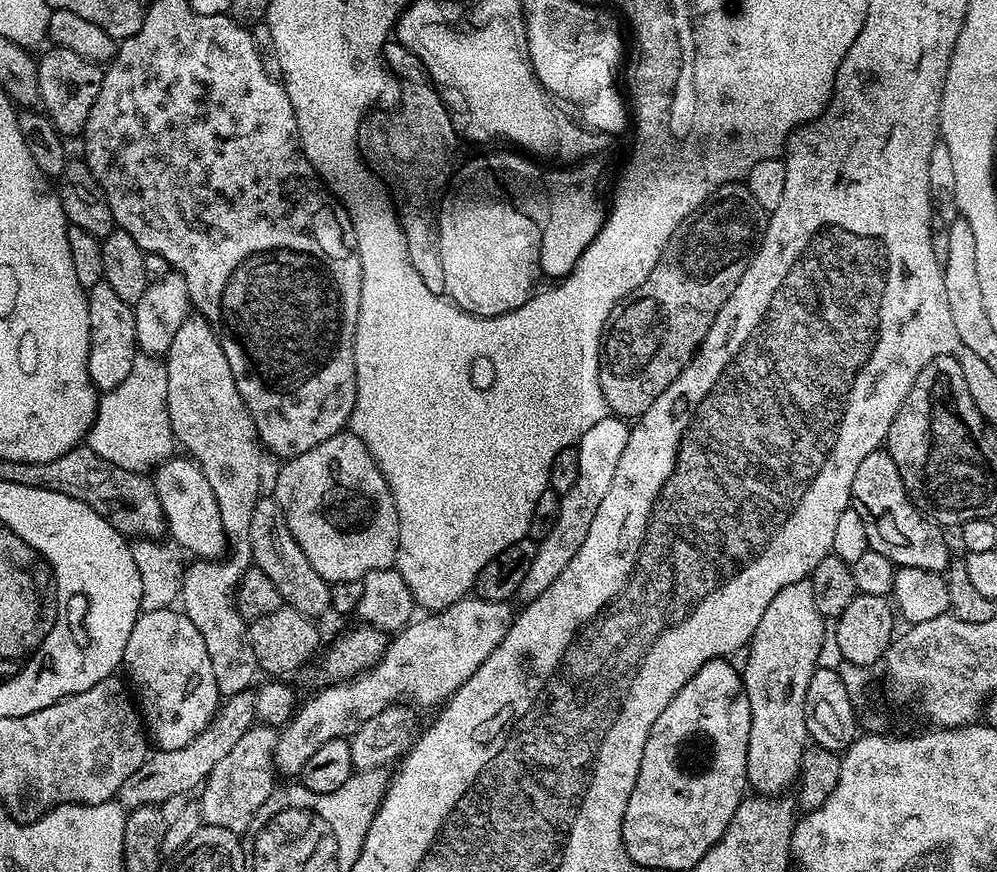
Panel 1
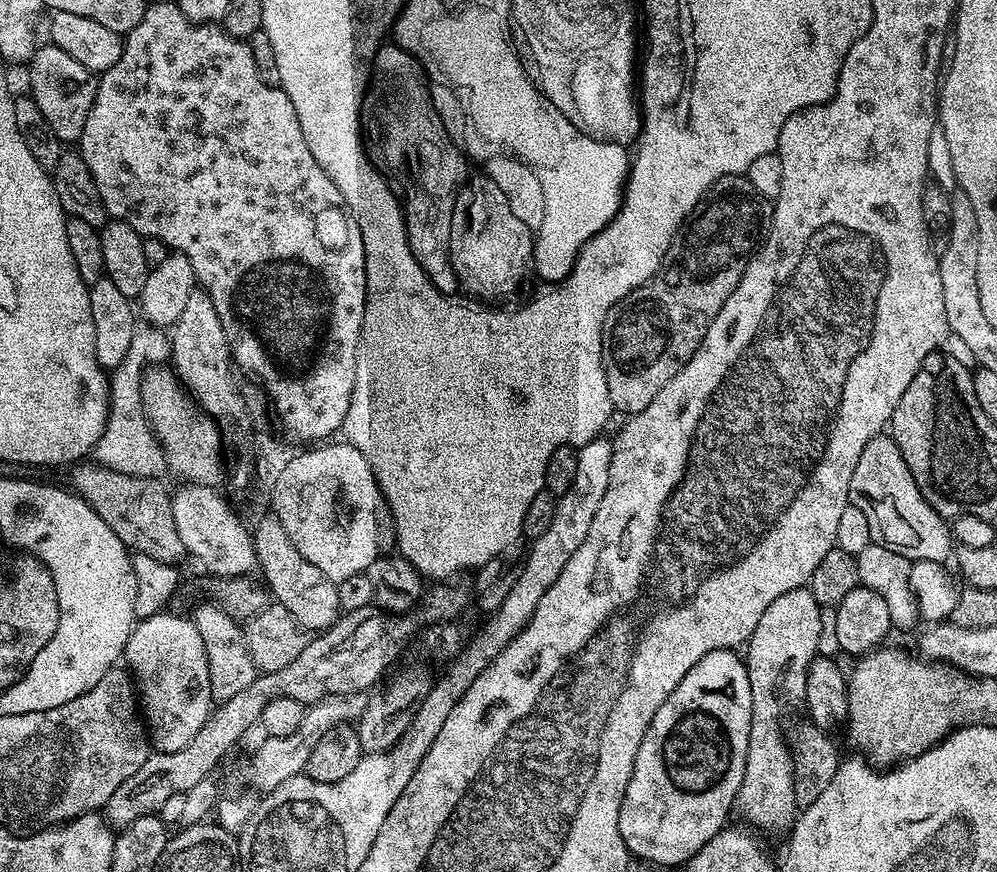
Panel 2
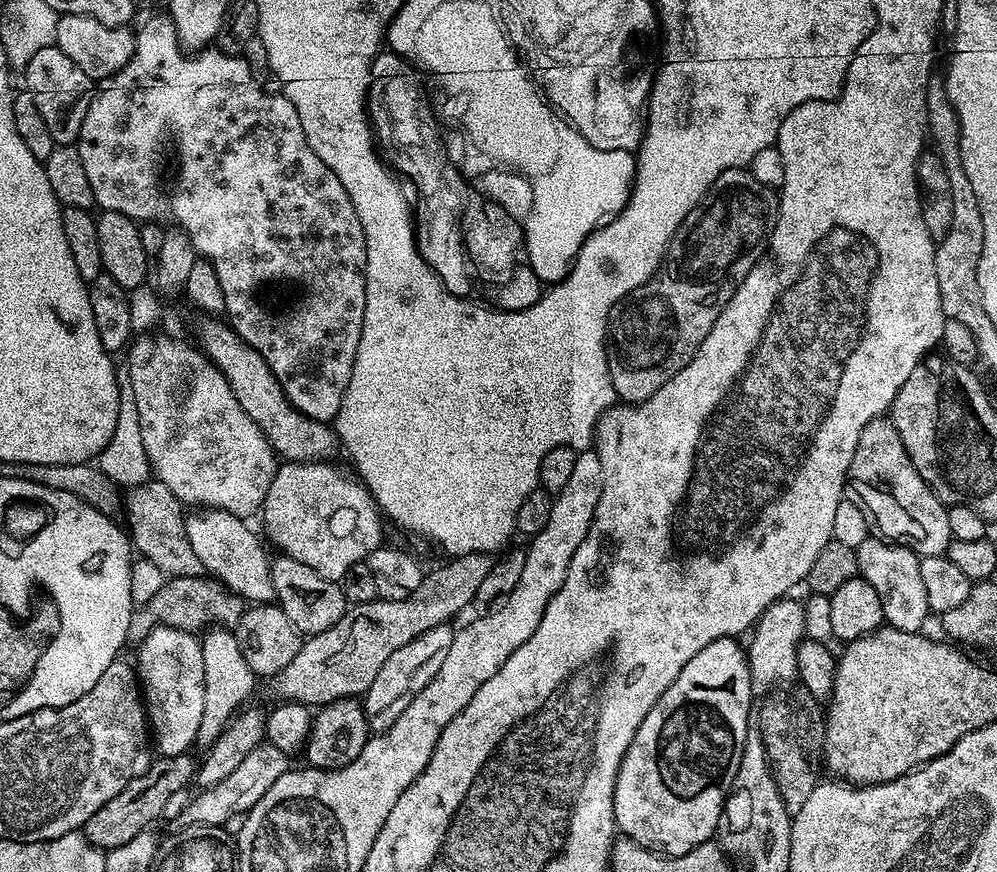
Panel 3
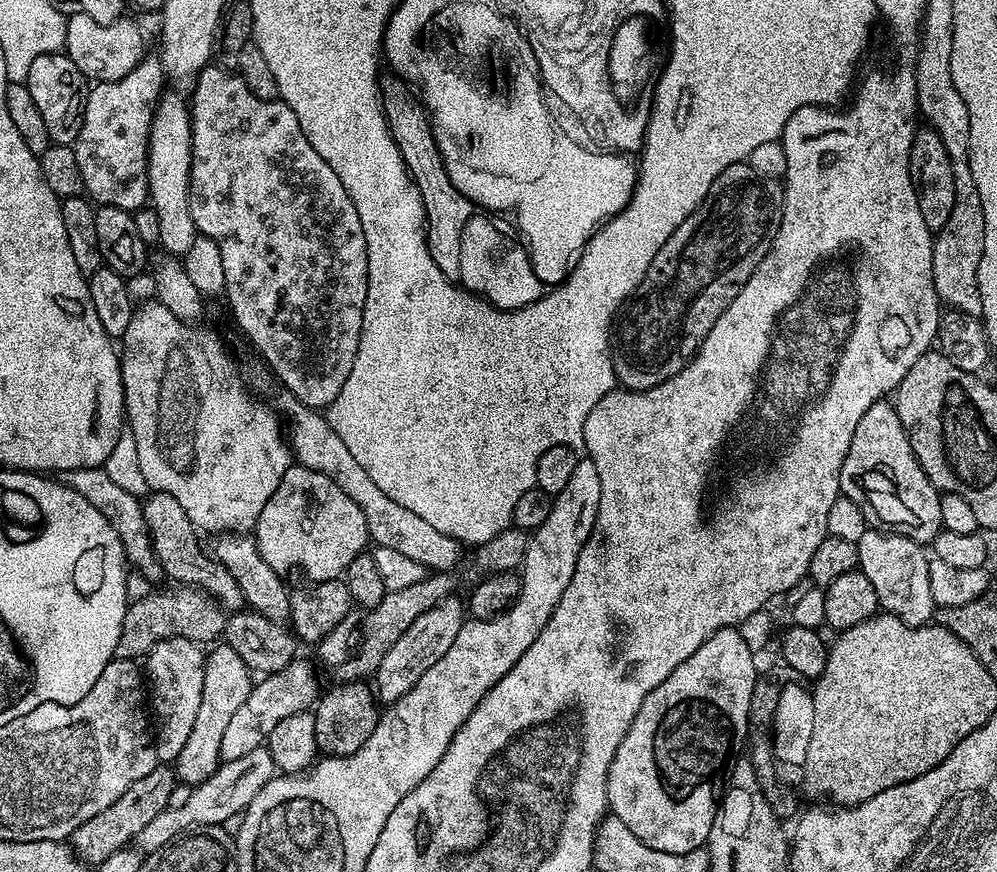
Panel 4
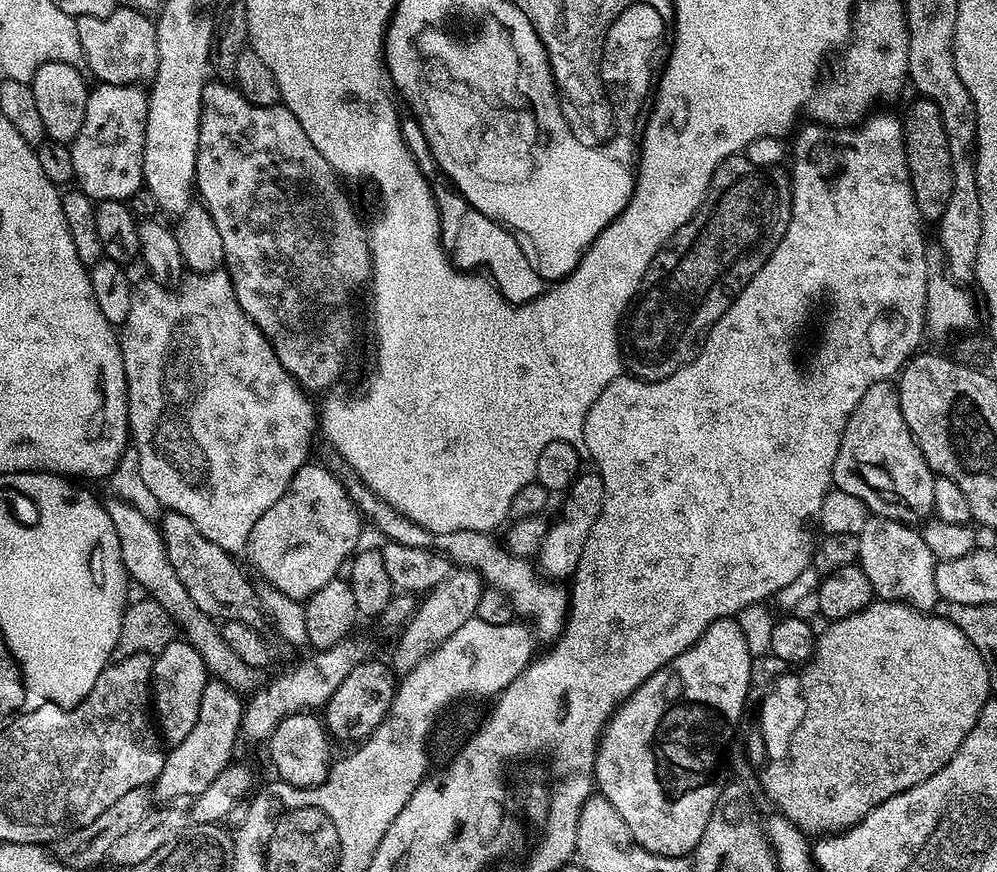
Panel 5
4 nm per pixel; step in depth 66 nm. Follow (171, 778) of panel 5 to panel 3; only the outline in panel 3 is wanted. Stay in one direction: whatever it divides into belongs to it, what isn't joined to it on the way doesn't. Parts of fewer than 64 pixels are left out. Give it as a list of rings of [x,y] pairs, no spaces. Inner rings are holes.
[[[213,626],[203,633],[200,645],[202,678],[206,690],[202,705],[202,723],[198,725],[196,744],[211,746],[232,722],[237,712],[248,702],[246,700],[251,696],[252,691],[255,688],[257,691],[258,677],[254,670],[250,670],[246,657],[242,655],[242,646],[238,646],[235,631]]]

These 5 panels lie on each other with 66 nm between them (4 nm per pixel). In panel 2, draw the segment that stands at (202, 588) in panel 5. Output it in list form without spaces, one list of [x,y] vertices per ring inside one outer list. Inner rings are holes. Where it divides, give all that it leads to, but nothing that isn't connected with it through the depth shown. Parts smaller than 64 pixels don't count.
[[[77,462],[71,465],[67,483],[75,492],[118,534],[118,538],[133,553],[150,554],[160,562],[179,565],[186,553],[182,538],[178,538],[178,526],[174,526],[172,492],[163,484],[163,479],[151,476],[138,478],[130,474],[118,474],[109,468],[103,468],[95,462]]]

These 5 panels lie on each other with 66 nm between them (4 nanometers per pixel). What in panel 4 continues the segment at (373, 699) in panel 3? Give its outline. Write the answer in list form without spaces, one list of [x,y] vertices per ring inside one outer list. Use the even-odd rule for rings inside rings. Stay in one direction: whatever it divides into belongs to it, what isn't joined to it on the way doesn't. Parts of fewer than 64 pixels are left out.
[[[453,594],[438,602],[438,606],[426,610],[426,614],[414,618],[414,622],[410,622],[410,626],[402,630],[402,638],[398,638],[398,642],[394,642],[390,650],[386,650],[374,674],[374,691],[381,705],[387,706],[402,698],[402,694],[406,694],[406,690],[410,690],[414,682],[418,682],[418,678],[422,678],[422,674],[426,674],[426,670],[430,670],[430,666],[434,666],[434,662],[438,662],[438,658],[446,654],[446,650],[450,650],[466,619],[465,601],[458,597],[459,595]]]

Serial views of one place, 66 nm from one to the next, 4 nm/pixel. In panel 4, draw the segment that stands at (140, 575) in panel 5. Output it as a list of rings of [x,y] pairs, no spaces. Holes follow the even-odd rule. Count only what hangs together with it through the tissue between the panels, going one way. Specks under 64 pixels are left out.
[[[102,466],[61,472],[58,479],[70,490],[82,494],[82,498],[86,498],[86,502],[90,502],[90,506],[94,506],[94,510],[98,510],[98,514],[102,514],[102,518],[106,518],[106,522],[110,522],[110,526],[114,526],[114,530],[119,534],[124,547],[125,561],[139,575],[144,576],[150,582],[156,582],[158,578],[161,579],[160,562],[156,557],[152,539],[148,533],[141,497],[130,494],[130,490],[122,490],[122,486],[115,484],[111,480],[110,474],[106,474],[106,470]]]

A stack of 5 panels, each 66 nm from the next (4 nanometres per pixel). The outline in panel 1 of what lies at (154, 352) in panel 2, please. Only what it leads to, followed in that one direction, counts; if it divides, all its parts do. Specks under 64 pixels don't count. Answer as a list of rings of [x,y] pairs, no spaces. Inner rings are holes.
[[[147,354],[136,355],[134,366],[130,374],[126,374],[126,379],[99,397],[86,446],[94,450],[98,458],[106,458],[106,462],[122,466],[122,470],[141,474],[155,469],[165,460],[173,459],[175,452],[172,451],[177,451],[178,445],[170,426],[163,359]]]

